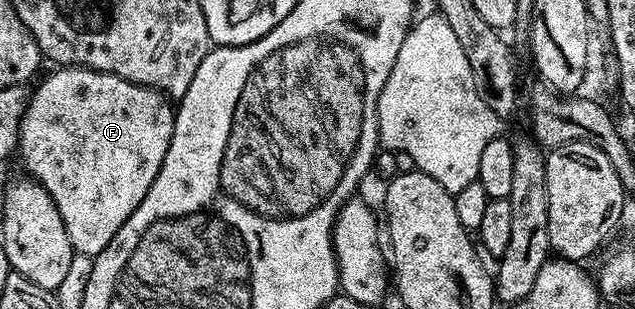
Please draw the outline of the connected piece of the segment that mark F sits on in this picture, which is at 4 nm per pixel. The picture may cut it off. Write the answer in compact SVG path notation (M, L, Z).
M58 68L55 71L55 74L48 75L38 87L36 85L33 87L30 104L22 118L20 155L22 154L23 162L30 169L29 177L41 184L52 196L52 200L64 220L68 240L74 246L75 251L93 256L99 254L104 248L108 248L112 236L116 236L116 232L120 232L120 228L128 220L128 216L132 216L132 212L136 212L136 208L140 208L140 200L144 200L144 196L148 196L148 188L152 188L152 180L156 180L156 176L164 164L168 144L172 140L176 110L171 99L159 90L154 90L151 86L141 86L135 82L129 82L115 74L105 74L99 70L85 68Z

